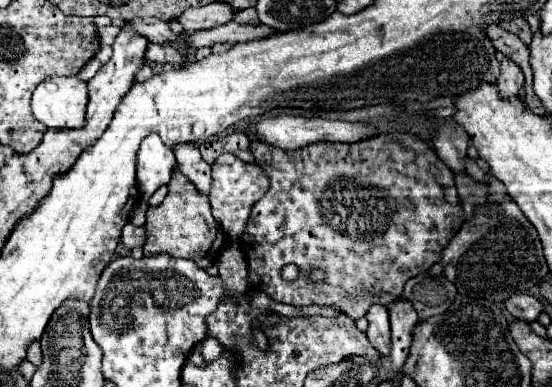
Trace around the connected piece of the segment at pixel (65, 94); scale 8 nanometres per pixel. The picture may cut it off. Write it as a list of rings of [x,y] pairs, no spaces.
[[[77,76],[47,78],[33,92],[33,116],[47,128],[81,128],[85,122],[87,84]]]

